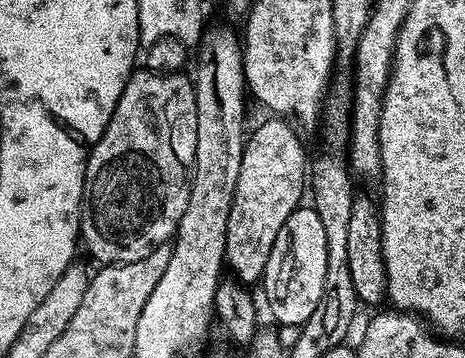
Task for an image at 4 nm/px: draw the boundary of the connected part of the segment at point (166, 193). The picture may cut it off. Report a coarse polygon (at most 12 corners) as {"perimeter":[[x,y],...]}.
{"perimeter":[[133,71],[88,154],[80,240],[138,262],[190,202],[196,86]]}

